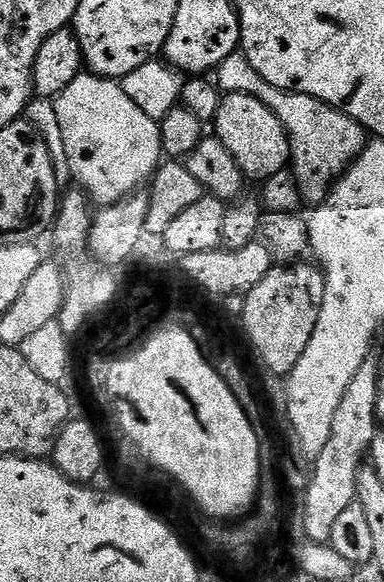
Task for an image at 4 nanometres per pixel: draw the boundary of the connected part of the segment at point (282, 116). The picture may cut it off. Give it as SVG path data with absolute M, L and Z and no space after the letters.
M242 53L226 57L226 61L220 63L214 72L214 82L221 92L249 95L262 101L274 112L278 121L282 121L292 150L290 172L305 204L322 202L331 191L332 184L365 149L366 132L362 124L320 99L271 87L262 81L262 77L258 77L258 73L254 73L250 61Z

